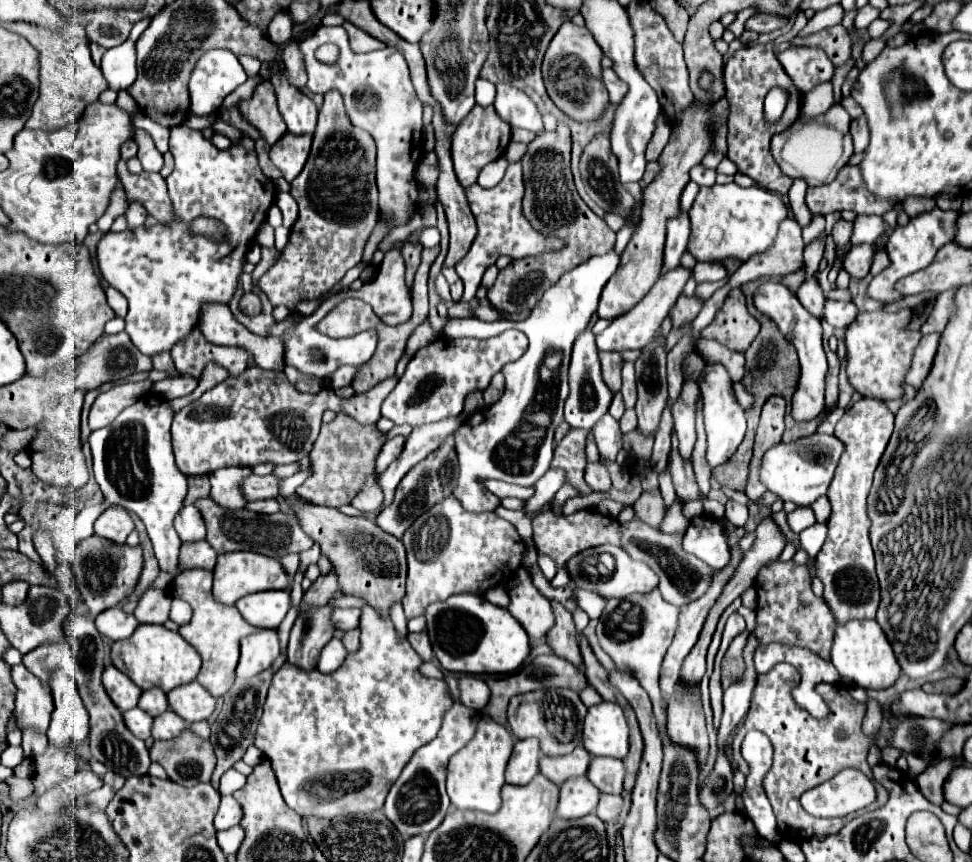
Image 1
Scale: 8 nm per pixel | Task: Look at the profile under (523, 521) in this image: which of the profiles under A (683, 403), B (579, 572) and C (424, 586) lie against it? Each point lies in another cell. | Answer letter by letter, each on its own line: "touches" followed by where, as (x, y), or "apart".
A: apart
B: apart
C: touches (511, 524)

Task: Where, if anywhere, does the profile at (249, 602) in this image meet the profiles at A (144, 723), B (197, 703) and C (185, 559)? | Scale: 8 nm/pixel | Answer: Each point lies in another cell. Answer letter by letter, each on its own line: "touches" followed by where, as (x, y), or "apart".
A: apart
B: apart
C: apart

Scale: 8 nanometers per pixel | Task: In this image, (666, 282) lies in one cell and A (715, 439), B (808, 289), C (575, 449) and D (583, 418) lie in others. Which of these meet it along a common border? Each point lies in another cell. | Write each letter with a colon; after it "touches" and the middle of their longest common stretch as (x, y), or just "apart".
A: apart
B: apart
C: apart
D: touches (595, 343)

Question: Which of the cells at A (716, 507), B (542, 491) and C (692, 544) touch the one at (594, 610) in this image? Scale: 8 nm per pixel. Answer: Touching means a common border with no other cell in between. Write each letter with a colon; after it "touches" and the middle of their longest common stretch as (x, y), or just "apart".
A: apart
B: apart
C: apart

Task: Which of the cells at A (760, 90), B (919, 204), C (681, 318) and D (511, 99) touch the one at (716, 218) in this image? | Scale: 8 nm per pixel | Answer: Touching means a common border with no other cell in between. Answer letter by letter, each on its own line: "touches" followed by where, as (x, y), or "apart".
A: touches (768, 189)
B: apart
C: apart
D: apart

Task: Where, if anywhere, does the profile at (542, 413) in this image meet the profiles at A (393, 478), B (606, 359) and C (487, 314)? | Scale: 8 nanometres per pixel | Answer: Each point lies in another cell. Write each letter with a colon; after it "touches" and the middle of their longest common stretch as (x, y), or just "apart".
A: touches (461, 425)
B: apart
C: touches (494, 321)

